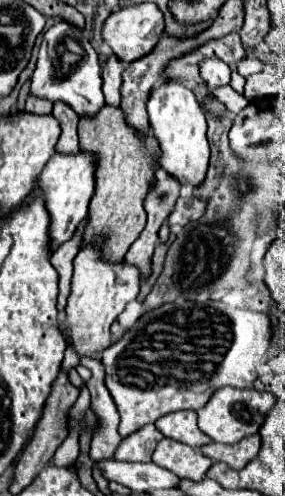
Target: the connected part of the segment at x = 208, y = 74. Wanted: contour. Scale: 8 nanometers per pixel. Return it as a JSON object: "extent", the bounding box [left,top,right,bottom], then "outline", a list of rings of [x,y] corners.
{"extent":[198,57,230,89],"outline":[[[218,57],[204,59],[198,67],[200,67],[200,77],[208,83],[208,89],[230,83],[230,67],[224,61],[220,61]]]}

